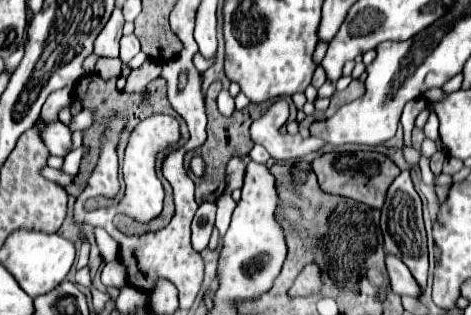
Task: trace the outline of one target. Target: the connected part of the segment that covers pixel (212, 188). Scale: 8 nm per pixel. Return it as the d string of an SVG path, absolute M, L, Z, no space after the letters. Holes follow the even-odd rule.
M216 81L216 83L210 85L210 89L208 89L208 93L206 93L206 115L208 115L208 127L206 127L208 139L206 139L206 143L204 143L200 149L188 152L184 158L184 166L194 183L196 183L196 201L198 201L198 203L216 201L216 199L224 193L224 189L226 189L226 163L228 163L232 157L236 157L236 155L248 155L250 153L255 144L251 140L250 135L248 135L248 127L250 127L250 123L252 123L256 117L260 117L260 115L276 101L274 99L262 104L250 103L248 109L244 109L244 111L234 111L230 117L224 117L224 115L218 111L216 103L216 98L221 90L221 82ZM194 155L200 155L206 164L206 170L202 177L196 177L190 170L189 164Z

